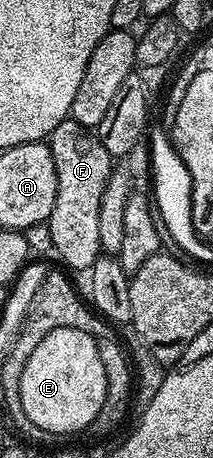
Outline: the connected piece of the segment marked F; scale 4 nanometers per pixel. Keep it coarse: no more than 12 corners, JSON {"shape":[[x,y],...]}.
{"shape":[[70,119],[51,132],[57,199],[46,220],[68,270],[101,256],[113,158]]}

